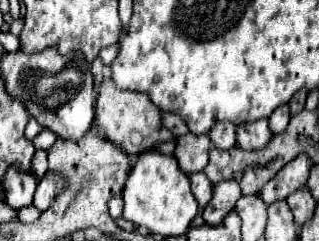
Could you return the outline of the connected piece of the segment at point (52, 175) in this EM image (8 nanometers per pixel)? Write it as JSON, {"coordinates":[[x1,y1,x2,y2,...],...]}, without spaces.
{"coordinates":[[48,170,44,174,44,178,38,182,38,188,34,194,34,206,38,210,46,210,52,204,52,200,56,198,56,194,64,192,64,188,66,188,66,180,60,174]]}

